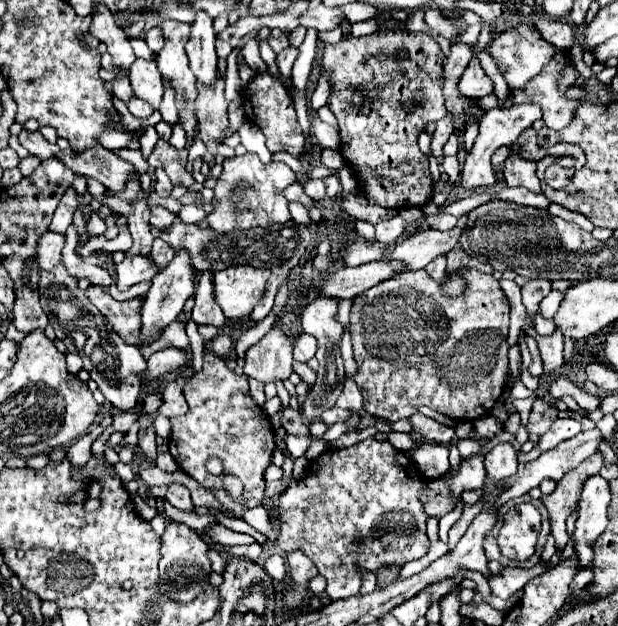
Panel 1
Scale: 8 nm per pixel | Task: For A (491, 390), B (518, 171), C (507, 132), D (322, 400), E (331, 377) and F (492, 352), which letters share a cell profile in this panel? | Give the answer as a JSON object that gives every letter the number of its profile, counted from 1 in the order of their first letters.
{"A":1,"B":2,"C":3,"D":4,"E":4,"F":1}

